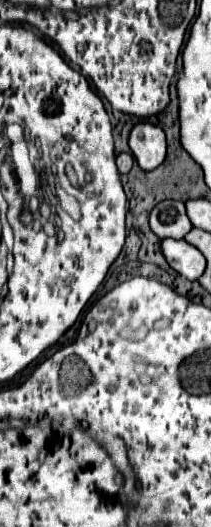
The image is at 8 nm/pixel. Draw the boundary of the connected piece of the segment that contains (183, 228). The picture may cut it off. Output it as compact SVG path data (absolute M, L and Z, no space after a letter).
M161 201L151 211L149 223L159 239L183 239L193 229L183 201Z

